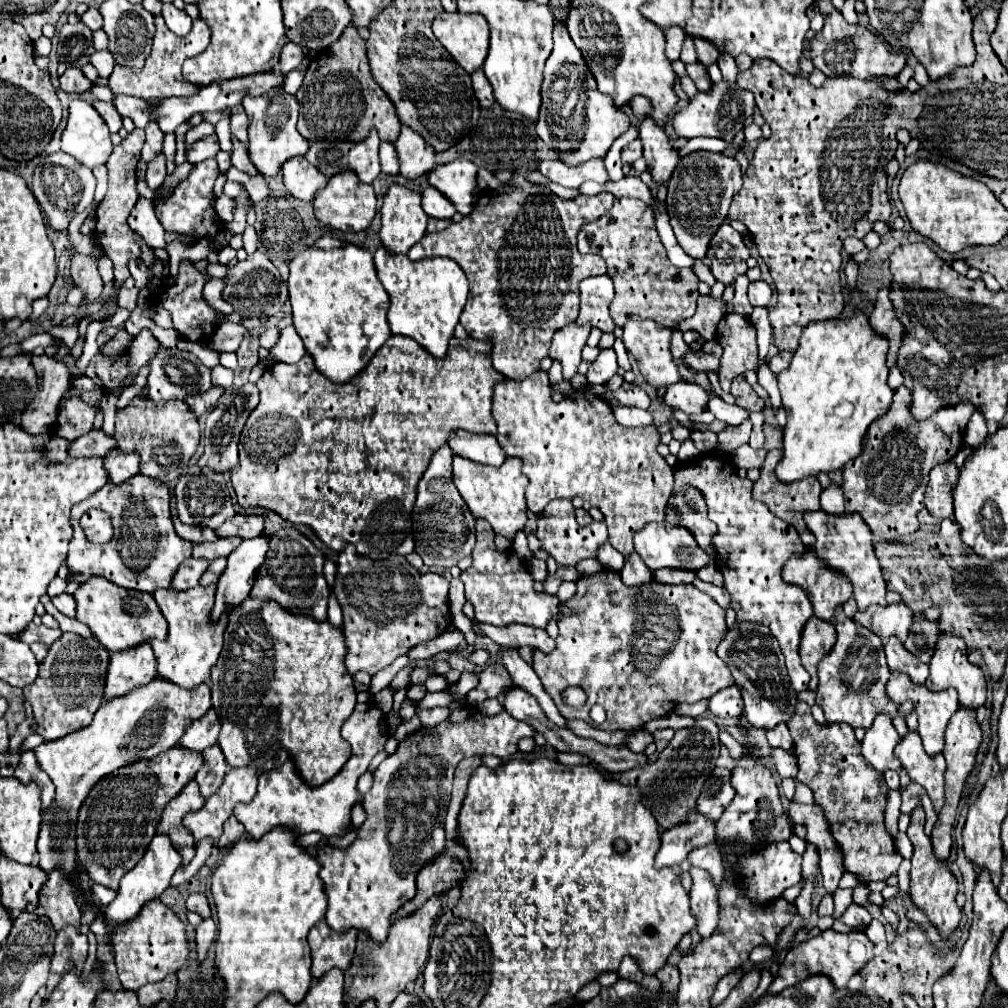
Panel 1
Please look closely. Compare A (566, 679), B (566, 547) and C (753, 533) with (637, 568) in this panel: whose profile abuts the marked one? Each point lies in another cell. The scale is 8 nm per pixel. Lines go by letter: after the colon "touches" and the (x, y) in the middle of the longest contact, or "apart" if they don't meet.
A: touches (630, 586)
B: apart
C: apart

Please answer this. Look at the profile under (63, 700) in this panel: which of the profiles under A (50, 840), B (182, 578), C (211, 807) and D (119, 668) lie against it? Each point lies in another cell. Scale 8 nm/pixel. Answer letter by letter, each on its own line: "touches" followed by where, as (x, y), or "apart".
A: touches (79, 729)
B: apart
C: apart
D: touches (105, 677)

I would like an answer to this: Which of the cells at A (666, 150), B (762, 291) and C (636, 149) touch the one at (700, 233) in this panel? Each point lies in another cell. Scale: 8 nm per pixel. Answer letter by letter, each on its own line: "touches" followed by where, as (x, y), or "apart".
A: touches (674, 170)
B: apart
C: apart

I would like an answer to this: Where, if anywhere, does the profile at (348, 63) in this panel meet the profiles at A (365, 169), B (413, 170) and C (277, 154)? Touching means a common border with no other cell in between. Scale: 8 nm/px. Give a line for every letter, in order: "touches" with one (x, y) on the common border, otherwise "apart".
A: touches (350, 141)
B: touches (398, 134)
C: touches (297, 120)

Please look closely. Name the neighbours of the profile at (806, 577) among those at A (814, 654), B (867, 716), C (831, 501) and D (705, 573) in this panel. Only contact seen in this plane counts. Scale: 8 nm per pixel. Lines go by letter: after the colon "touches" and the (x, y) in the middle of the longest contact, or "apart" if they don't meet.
A: touches (821, 619)
B: touches (834, 613)
C: apart
D: apart

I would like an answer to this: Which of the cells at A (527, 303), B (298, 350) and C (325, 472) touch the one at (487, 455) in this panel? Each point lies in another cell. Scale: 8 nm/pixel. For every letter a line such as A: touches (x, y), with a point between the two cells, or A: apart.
A: apart
B: apart
C: touches (471, 432)

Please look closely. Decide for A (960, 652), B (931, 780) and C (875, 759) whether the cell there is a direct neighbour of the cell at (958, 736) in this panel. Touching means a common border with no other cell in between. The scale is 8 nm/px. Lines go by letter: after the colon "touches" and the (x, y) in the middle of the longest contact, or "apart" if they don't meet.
A: touches (967, 709)
B: touches (944, 781)
C: apart

